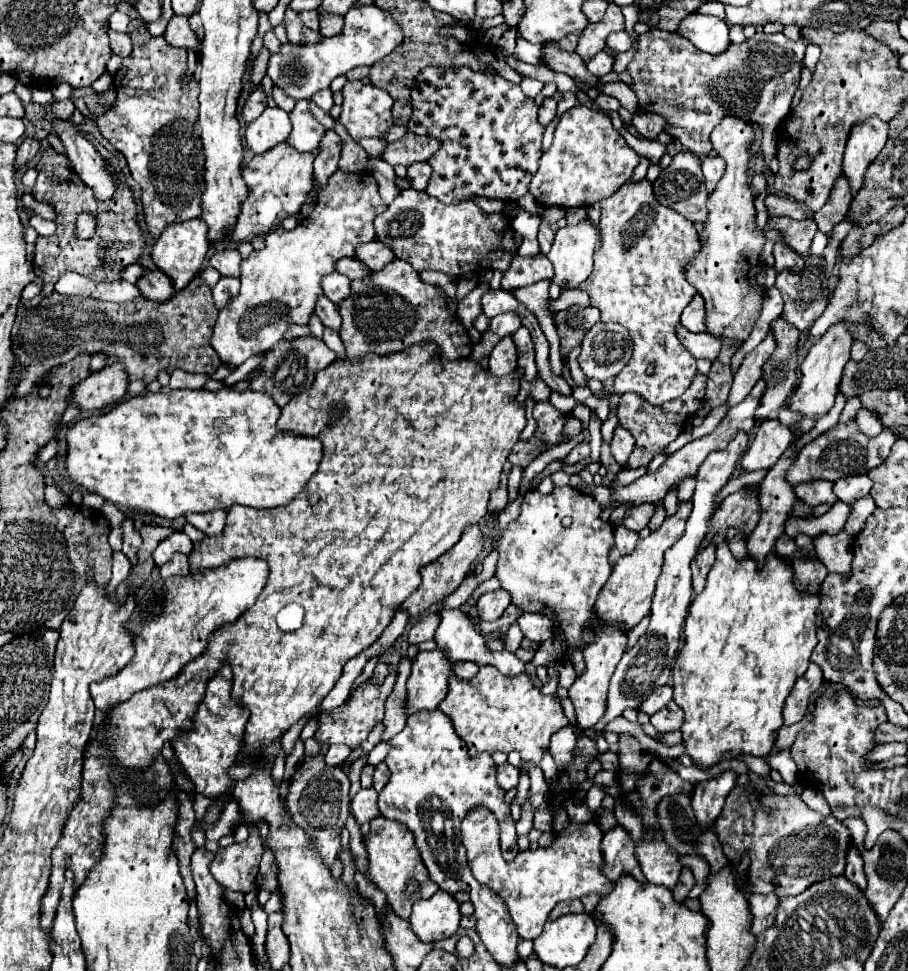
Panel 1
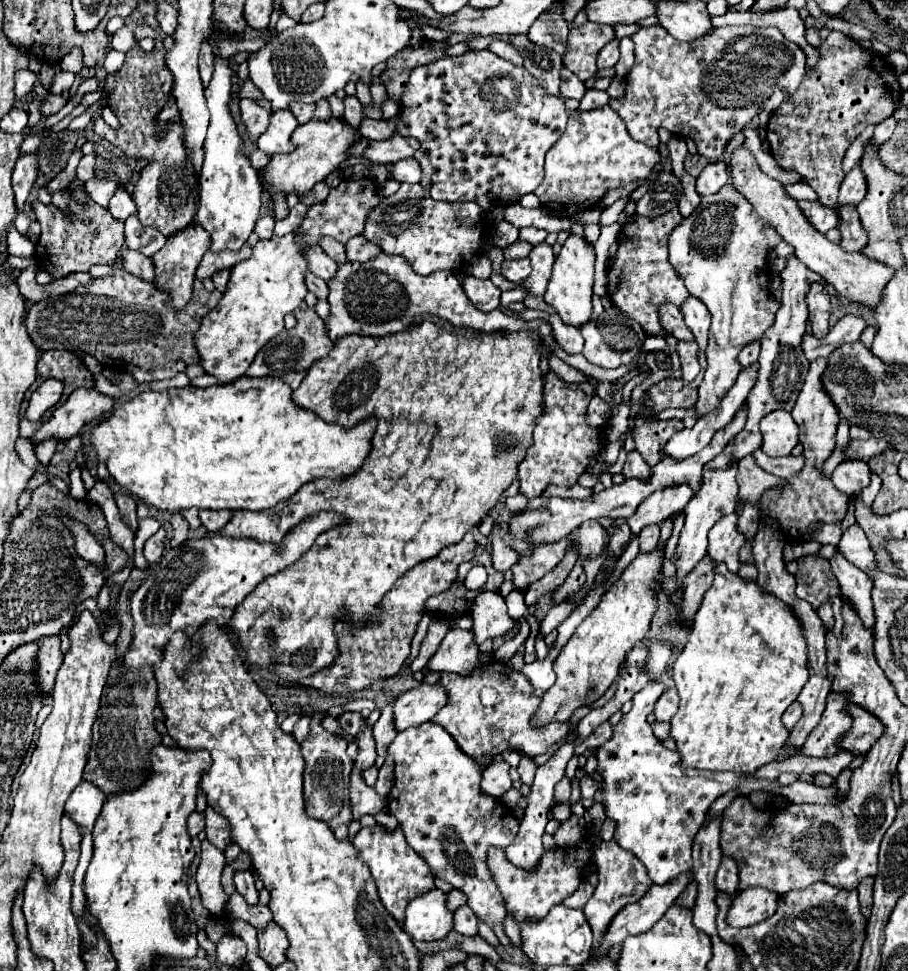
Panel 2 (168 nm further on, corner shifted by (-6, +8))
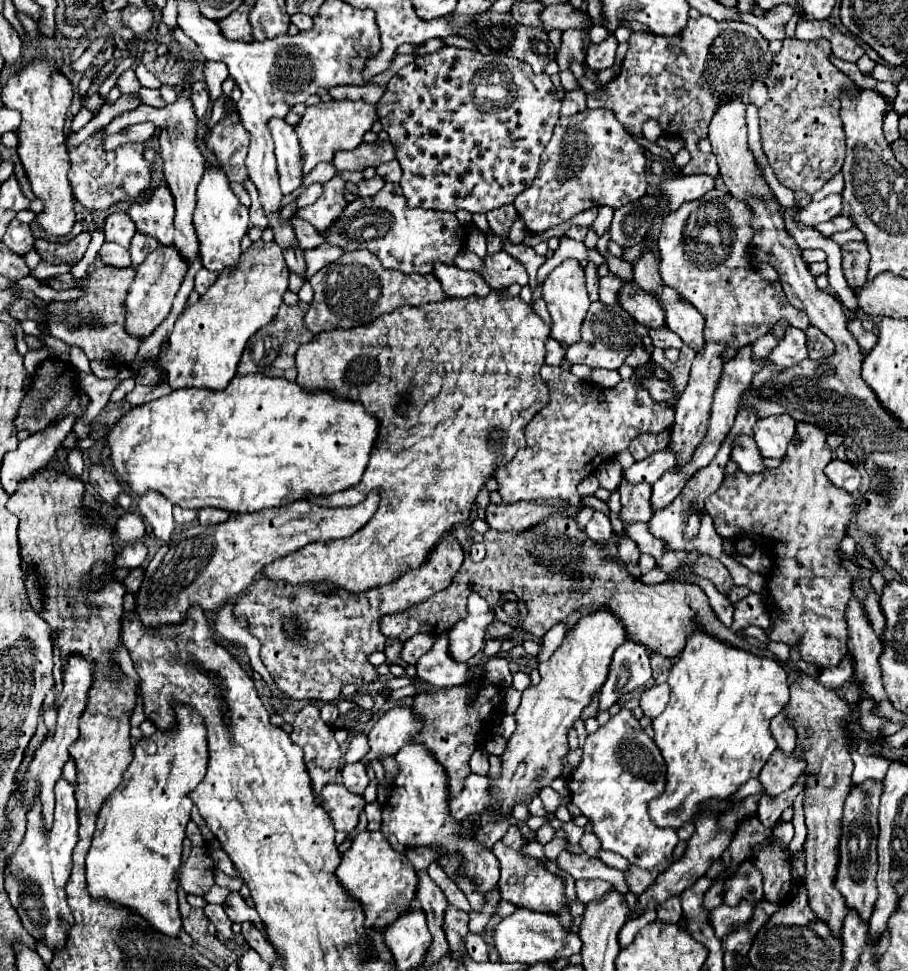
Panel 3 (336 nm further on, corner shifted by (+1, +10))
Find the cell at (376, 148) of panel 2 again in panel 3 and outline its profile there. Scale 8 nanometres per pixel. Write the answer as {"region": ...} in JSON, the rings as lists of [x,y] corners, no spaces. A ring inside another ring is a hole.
{"region":[[[377,139],[375,143],[363,143],[349,153],[337,153],[333,165],[337,171],[363,171],[395,159],[395,147],[391,141]]]}

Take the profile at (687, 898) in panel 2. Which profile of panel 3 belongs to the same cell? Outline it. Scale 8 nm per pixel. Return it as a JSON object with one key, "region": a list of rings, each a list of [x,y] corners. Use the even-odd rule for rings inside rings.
{"region":[[[675,895],[667,899],[663,905],[657,907],[657,919],[665,923],[679,923],[681,921],[681,897]]]}

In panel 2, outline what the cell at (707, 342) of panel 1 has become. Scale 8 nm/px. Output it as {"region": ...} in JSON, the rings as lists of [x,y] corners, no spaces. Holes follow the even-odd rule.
{"region":[[[664,303],[660,309],[658,309],[658,317],[662,319],[662,329],[676,337],[678,341],[694,341],[694,335],[688,331],[688,327],[682,323],[682,313],[676,305],[672,303]]]}

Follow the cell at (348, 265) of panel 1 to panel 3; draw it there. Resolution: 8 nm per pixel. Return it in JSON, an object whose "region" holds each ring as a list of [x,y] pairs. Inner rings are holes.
{"region":[[[291,217],[291,223],[295,225],[295,235],[299,237],[301,249],[315,249],[325,243],[325,237],[311,223],[303,219],[295,219],[295,217]]]}

